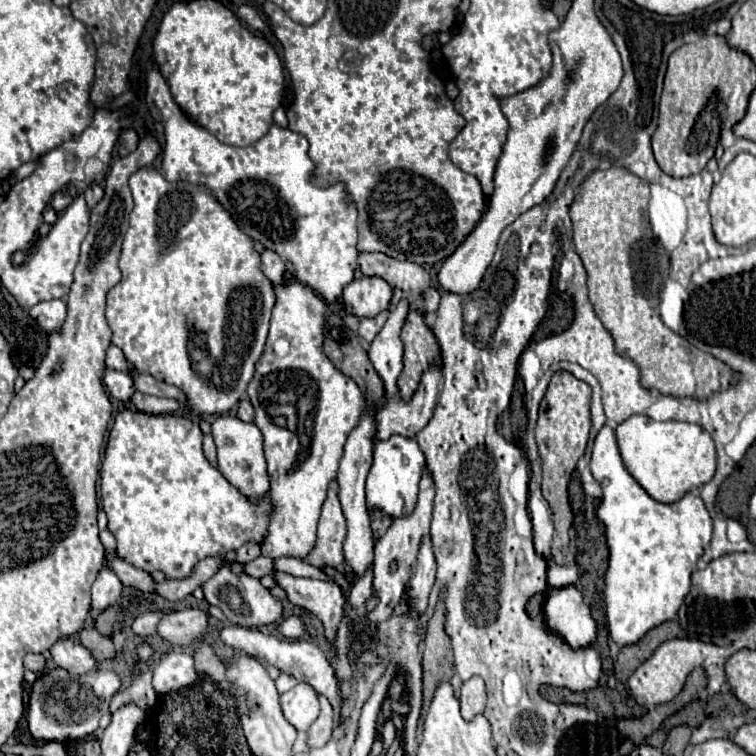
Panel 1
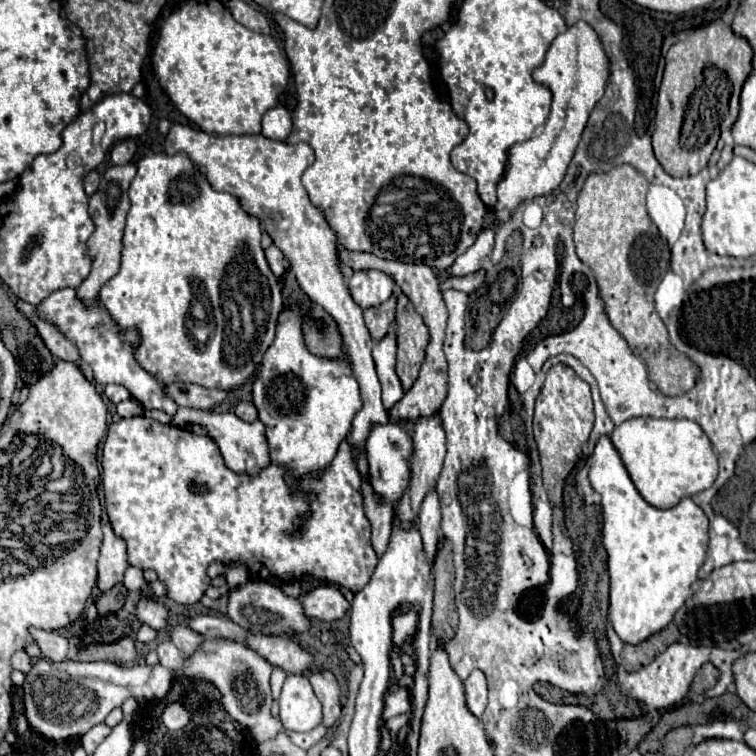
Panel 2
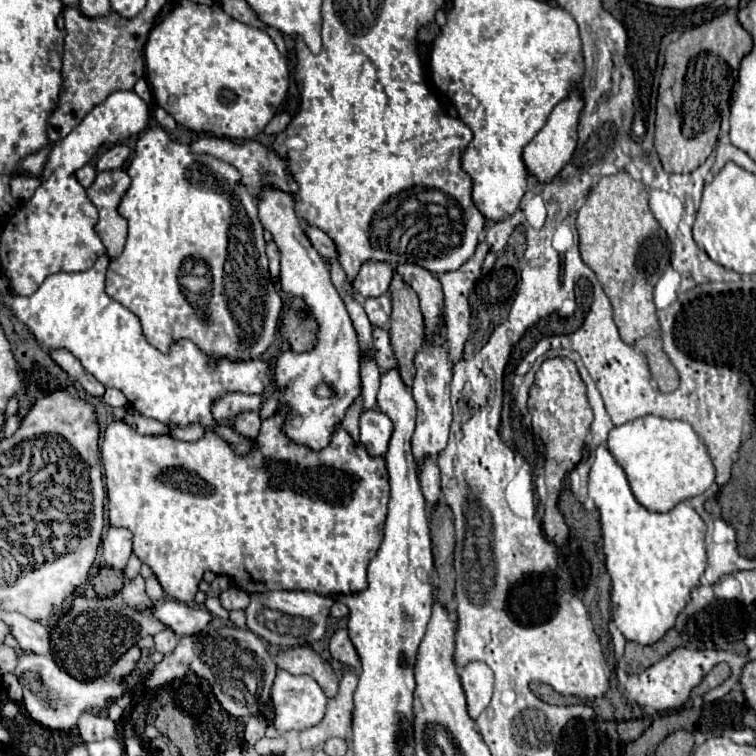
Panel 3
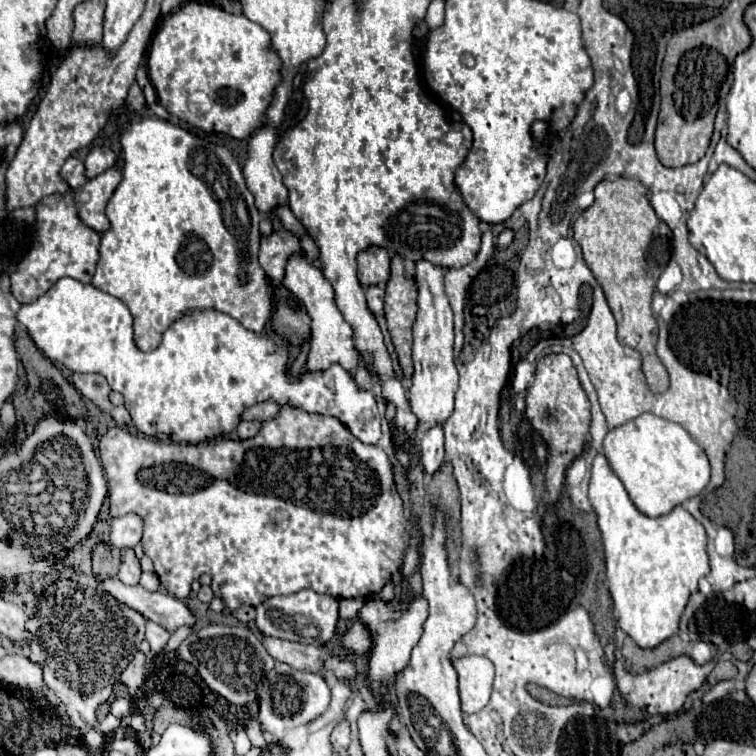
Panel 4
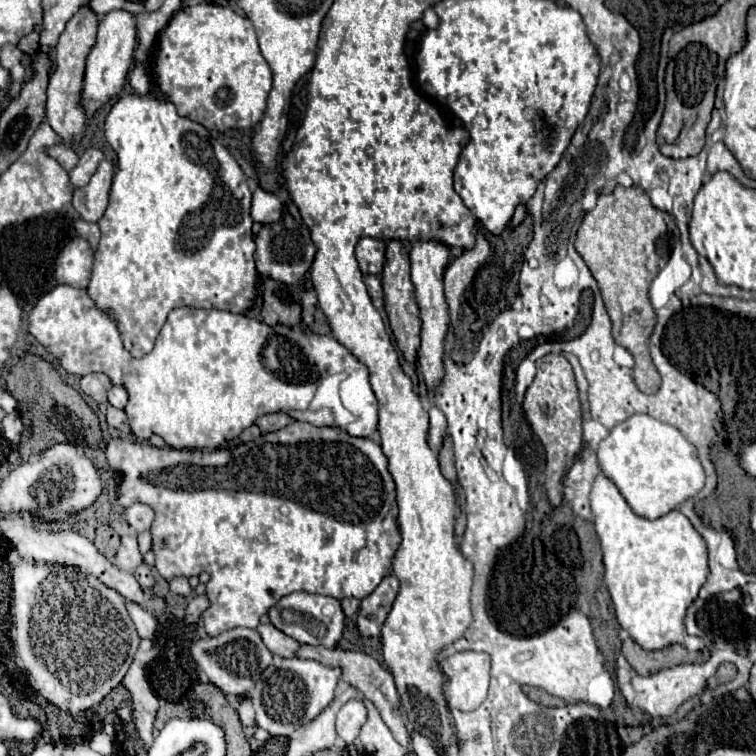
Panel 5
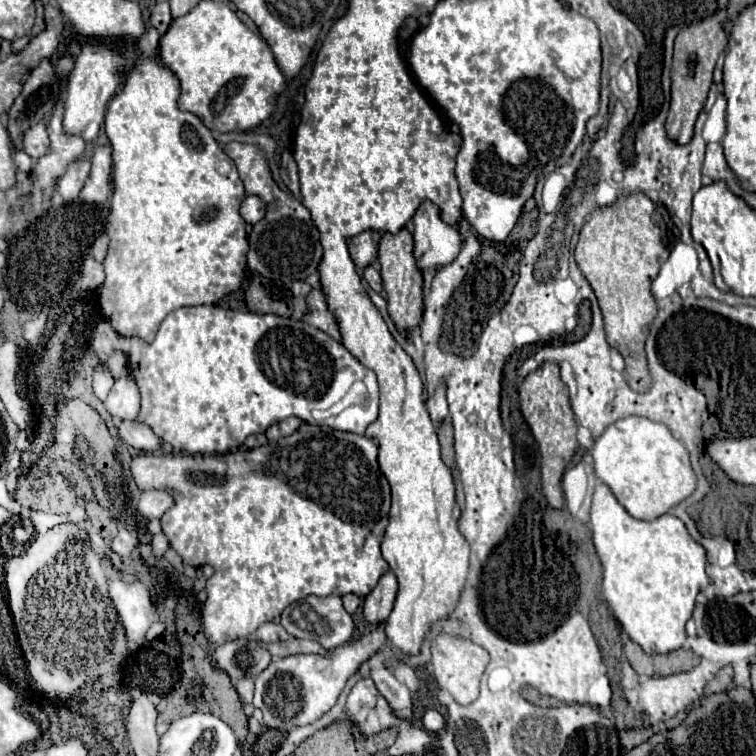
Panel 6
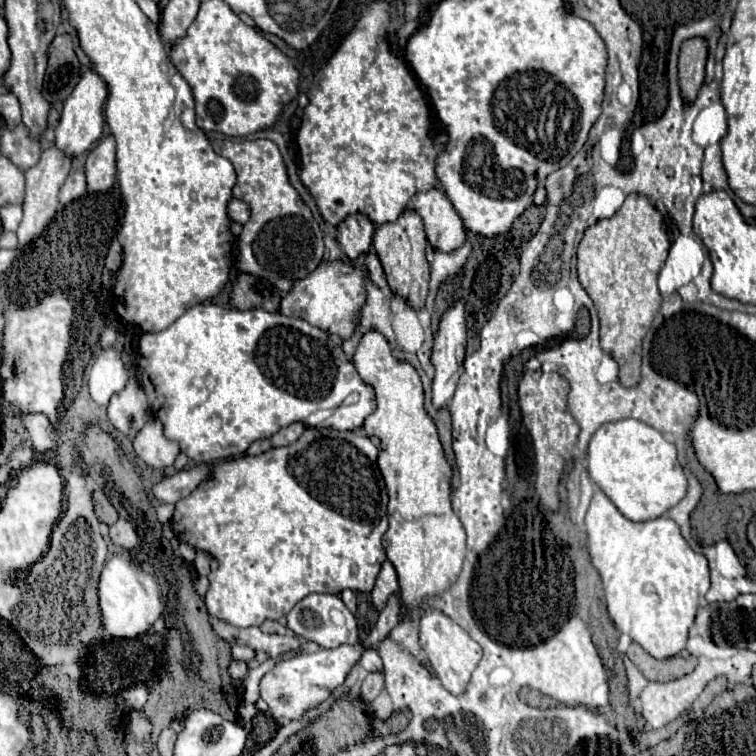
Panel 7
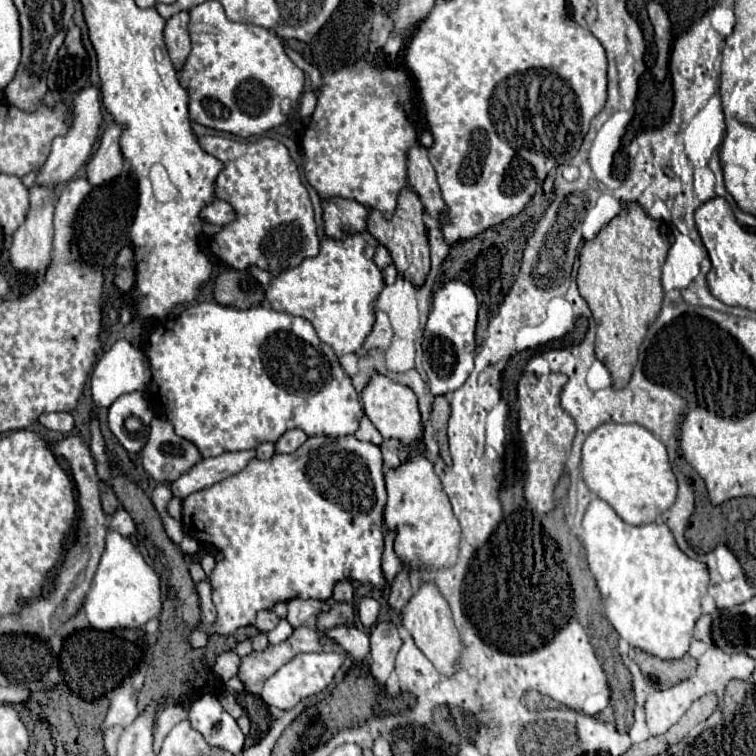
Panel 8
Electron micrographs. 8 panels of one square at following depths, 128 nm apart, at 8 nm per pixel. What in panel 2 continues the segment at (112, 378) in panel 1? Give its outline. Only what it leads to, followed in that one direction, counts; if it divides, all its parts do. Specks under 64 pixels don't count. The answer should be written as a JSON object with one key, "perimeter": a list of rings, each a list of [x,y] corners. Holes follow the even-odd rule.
{"perimeter":[[[108,384],[108,386],[104,388],[104,394],[106,394],[106,398],[108,398],[110,402],[114,402],[114,404],[130,398],[130,392],[128,392],[124,386],[118,386],[118,384]]]}

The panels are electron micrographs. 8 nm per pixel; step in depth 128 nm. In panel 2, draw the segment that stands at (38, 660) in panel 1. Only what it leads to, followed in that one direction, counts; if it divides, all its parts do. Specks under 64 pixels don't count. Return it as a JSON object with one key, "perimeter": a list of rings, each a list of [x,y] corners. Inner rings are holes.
{"perimeter":[[[24,650],[14,652],[14,656],[12,656],[12,668],[20,670],[20,672],[28,672],[32,668],[32,660],[28,658],[28,654]]]}

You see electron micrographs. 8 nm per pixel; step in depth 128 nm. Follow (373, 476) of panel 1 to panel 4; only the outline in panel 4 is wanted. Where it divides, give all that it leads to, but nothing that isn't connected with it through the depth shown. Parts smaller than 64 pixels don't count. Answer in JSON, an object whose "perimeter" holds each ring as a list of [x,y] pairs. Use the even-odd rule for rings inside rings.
{"perimeter":[[[62,278],[62,280],[58,280],[58,282],[56,282],[44,296],[40,296],[36,302],[24,304],[24,306],[18,310],[16,318],[18,318],[18,322],[28,330],[30,338],[34,340],[34,344],[36,344],[52,362],[56,360],[58,364],[62,364],[64,368],[68,368],[70,372],[76,372],[76,374],[92,374],[92,372],[102,374],[102,376],[108,380],[110,388],[116,390],[116,392],[120,392],[120,394],[124,396],[124,400],[126,400],[126,410],[128,410],[128,414],[130,414],[130,418],[132,418],[132,422],[134,422],[134,428],[136,428],[142,436],[166,434],[172,442],[186,442],[186,444],[198,444],[198,442],[204,442],[204,440],[214,440],[214,438],[226,436],[226,434],[230,434],[232,430],[236,430],[236,426],[240,424],[240,416],[242,416],[242,412],[244,412],[246,408],[250,408],[252,404],[266,402],[266,400],[274,400],[278,406],[288,404],[288,406],[292,406],[292,408],[302,408],[302,410],[306,410],[306,412],[310,412],[310,414],[334,416],[334,418],[338,418],[338,420],[340,420],[360,442],[364,442],[364,444],[378,444],[378,440],[380,440],[380,436],[382,436],[382,432],[380,432],[382,418],[380,418],[380,412],[378,412],[378,404],[376,404],[376,400],[374,400],[374,396],[372,396],[370,390],[360,390],[360,388],[358,388],[358,384],[356,384],[356,380],[354,380],[354,374],[350,374],[348,370],[344,370],[340,364],[332,364],[332,366],[326,368],[326,370],[320,370],[320,372],[302,372],[296,380],[290,380],[288,370],[286,370],[286,362],[288,362],[290,350],[288,350],[288,346],[286,346],[278,336],[268,336],[266,332],[264,332],[264,334],[252,332],[252,330],[244,328],[238,320],[234,320],[232,316],[222,314],[222,312],[216,312],[216,310],[190,310],[190,312],[186,312],[182,318],[178,318],[176,322],[172,322],[172,326],[164,332],[164,338],[162,338],[160,346],[158,346],[156,350],[152,350],[152,352],[140,352],[140,350],[136,350],[134,334],[132,334],[132,314],[130,314],[130,310],[128,310],[118,298],[114,298],[114,296],[110,296],[110,294],[104,294],[104,292],[96,290],[92,284],[84,284],[84,282],[74,280],[74,278]],[[332,378],[334,378],[334,382],[336,382],[336,392],[330,390],[330,388],[333,387],[333,381],[330,382]],[[328,382],[330,382],[329,388]]]}

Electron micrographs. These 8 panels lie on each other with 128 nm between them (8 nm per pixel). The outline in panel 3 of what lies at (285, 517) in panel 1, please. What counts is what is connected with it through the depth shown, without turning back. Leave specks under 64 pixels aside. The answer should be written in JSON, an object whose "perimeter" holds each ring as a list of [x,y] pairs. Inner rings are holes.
{"perimeter":[[[262,188],[258,196],[258,216],[266,230],[272,232],[272,238],[282,254],[280,262],[280,286],[284,292],[302,298],[312,314],[316,316],[316,346],[310,352],[296,354],[286,350],[278,356],[274,382],[278,388],[284,388],[282,402],[288,404],[290,416],[286,418],[284,432],[292,442],[304,444],[312,450],[320,450],[330,442],[330,434],[336,424],[342,422],[348,406],[360,394],[360,348],[356,330],[346,312],[346,306],[330,280],[330,272],[322,256],[314,250],[306,238],[300,220],[294,212],[292,196],[278,188]],[[320,382],[328,382],[336,388],[336,394],[330,398],[318,398],[314,394]]]}

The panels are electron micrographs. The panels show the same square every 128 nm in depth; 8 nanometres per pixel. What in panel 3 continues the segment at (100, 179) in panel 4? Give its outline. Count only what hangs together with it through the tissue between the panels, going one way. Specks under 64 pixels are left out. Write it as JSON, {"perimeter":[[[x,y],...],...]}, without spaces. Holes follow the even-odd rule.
{"perimeter":[[[124,170],[98,172],[92,186],[86,190],[90,202],[98,208],[96,232],[104,242],[108,256],[116,258],[126,242],[126,220],[118,214],[118,204],[128,190],[130,176]]]}

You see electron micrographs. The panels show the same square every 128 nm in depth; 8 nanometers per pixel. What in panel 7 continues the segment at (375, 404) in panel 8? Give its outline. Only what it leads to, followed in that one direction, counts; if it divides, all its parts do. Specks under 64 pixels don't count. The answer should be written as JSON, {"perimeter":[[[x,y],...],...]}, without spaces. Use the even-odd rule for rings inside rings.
{"perimeter":[[[366,332],[362,342],[356,348],[354,354],[354,366],[360,374],[360,378],[374,388],[376,394],[376,410],[368,416],[364,422],[364,432],[370,438],[378,438],[384,448],[378,456],[378,466],[386,482],[388,490],[388,530],[384,534],[384,550],[388,560],[394,564],[398,572],[398,582],[400,582],[400,602],[406,606],[406,614],[420,606],[424,598],[440,594],[442,590],[450,588],[456,582],[458,572],[462,570],[464,554],[466,554],[466,534],[460,524],[460,518],[454,514],[450,506],[450,478],[452,478],[452,468],[444,458],[442,444],[438,440],[436,426],[432,418],[424,410],[424,392],[422,392],[422,382],[418,372],[406,364],[398,362],[392,352],[390,344],[380,332]]]}

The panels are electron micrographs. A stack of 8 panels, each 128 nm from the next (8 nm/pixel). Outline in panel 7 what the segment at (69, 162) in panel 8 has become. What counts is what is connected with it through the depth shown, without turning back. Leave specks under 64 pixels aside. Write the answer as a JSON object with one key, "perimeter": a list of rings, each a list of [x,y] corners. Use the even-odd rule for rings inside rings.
{"perimeter":[[[84,72],[78,86],[74,88],[74,92],[66,98],[64,108],[62,108],[62,118],[60,124],[56,128],[56,148],[68,156],[68,158],[78,158],[84,152],[88,152],[102,136],[104,130],[104,102],[106,102],[108,90],[104,80],[96,74],[96,72]]]}

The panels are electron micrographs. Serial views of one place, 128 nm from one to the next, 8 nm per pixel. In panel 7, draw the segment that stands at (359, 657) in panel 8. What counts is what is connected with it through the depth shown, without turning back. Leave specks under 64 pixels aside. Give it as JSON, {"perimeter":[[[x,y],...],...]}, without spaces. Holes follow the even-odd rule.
{"perimeter":[[[314,594],[296,604],[294,610],[290,610],[288,614],[288,628],[296,636],[318,642],[322,648],[336,648],[340,644],[360,644],[358,624],[354,614],[344,606],[344,602],[338,596],[332,594]],[[366,648],[366,650],[362,652],[358,664],[364,666],[364,668],[370,668],[372,672],[382,670],[382,660],[380,660],[380,656],[378,656],[378,652],[376,652],[374,648]]]}

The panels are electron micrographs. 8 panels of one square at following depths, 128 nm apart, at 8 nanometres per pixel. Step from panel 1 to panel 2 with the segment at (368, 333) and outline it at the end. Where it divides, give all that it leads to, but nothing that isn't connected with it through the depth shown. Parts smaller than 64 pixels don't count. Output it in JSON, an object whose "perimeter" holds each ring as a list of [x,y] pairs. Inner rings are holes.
{"perimeter":[[[390,296],[384,304],[376,308],[366,308],[364,310],[364,320],[370,330],[370,336],[374,340],[382,340],[388,332],[388,326],[396,318],[396,296]]]}

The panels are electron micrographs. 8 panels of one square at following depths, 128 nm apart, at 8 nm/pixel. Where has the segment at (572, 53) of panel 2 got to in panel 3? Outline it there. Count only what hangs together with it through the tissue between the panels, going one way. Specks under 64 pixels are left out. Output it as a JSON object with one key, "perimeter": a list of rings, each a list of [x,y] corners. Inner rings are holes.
{"perimeter":[[[572,90],[572,94],[564,102],[554,106],[554,110],[550,112],[548,122],[544,124],[544,128],[524,148],[526,168],[540,182],[550,182],[564,168],[564,164],[572,158],[572,152],[576,148],[576,140],[578,140],[576,126],[578,126],[578,116],[580,116],[582,106],[584,106],[584,102],[582,102],[580,94],[576,90]]]}

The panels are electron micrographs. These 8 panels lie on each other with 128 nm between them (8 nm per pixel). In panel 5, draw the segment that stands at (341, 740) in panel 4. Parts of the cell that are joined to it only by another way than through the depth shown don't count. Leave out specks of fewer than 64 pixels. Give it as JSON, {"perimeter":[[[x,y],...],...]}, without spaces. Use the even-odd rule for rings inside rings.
{"perimeter":[[[360,698],[348,700],[338,712],[338,720],[336,720],[338,736],[346,744],[354,744],[354,738],[358,736],[360,728],[366,722],[366,716],[368,716],[368,710],[366,710],[366,706],[364,706],[364,702]]]}

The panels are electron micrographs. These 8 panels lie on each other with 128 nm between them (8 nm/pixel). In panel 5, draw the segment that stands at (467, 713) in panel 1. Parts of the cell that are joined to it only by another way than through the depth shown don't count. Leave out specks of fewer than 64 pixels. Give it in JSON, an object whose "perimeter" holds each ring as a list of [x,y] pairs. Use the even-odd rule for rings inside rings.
{"perimeter":[[[456,652],[440,660],[440,670],[446,676],[444,696],[448,706],[474,710],[484,702],[490,682],[490,656],[486,652]]]}

